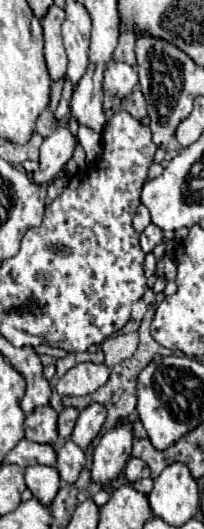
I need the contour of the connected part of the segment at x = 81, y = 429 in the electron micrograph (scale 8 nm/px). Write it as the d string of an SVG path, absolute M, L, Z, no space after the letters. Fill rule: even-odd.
M91 403L89 407L85 407L77 419L77 425L73 429L73 435L71 439L79 445L79 447L87 447L95 437L97 433L101 431L101 425L107 417L107 409L99 403Z

